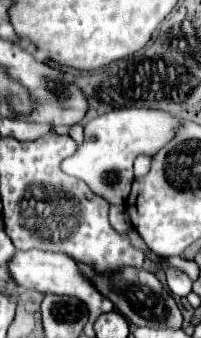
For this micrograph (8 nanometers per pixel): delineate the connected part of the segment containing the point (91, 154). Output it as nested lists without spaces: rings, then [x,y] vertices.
[[[120,108],[116,112],[102,114],[84,126],[84,142],[78,150],[64,160],[62,172],[84,180],[92,192],[98,192],[108,204],[122,204],[128,198],[130,184],[134,180],[132,162],[138,154],[156,154],[174,136],[174,128],[182,120],[150,108]]]

